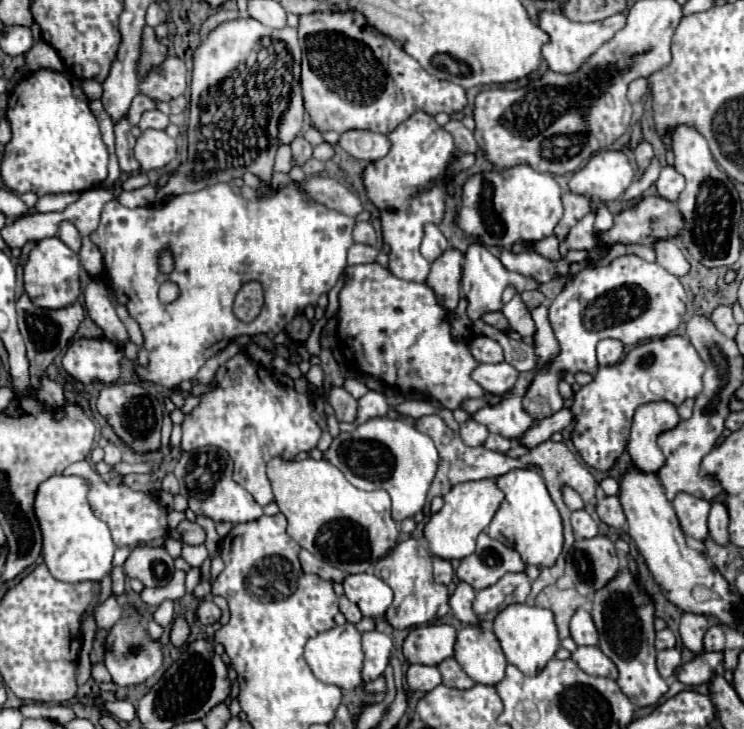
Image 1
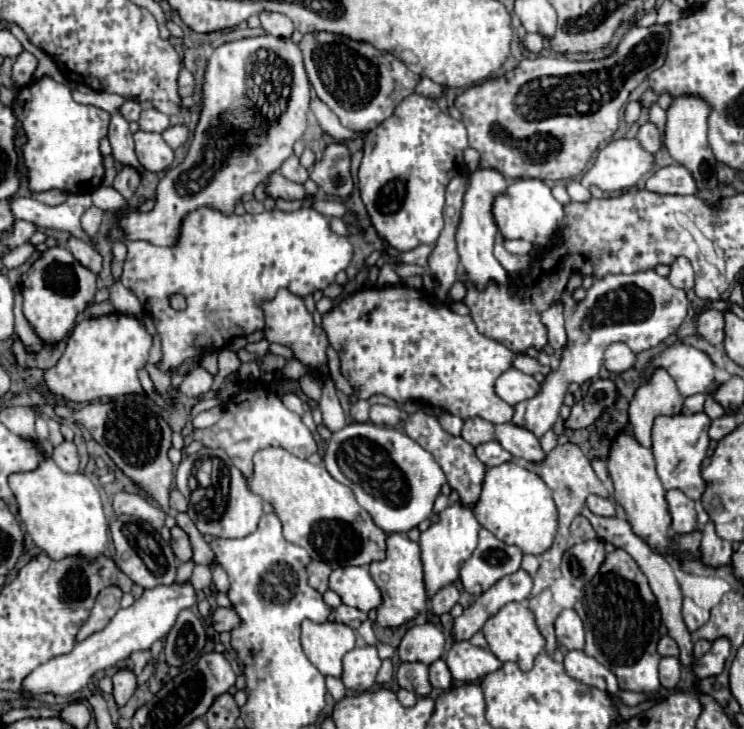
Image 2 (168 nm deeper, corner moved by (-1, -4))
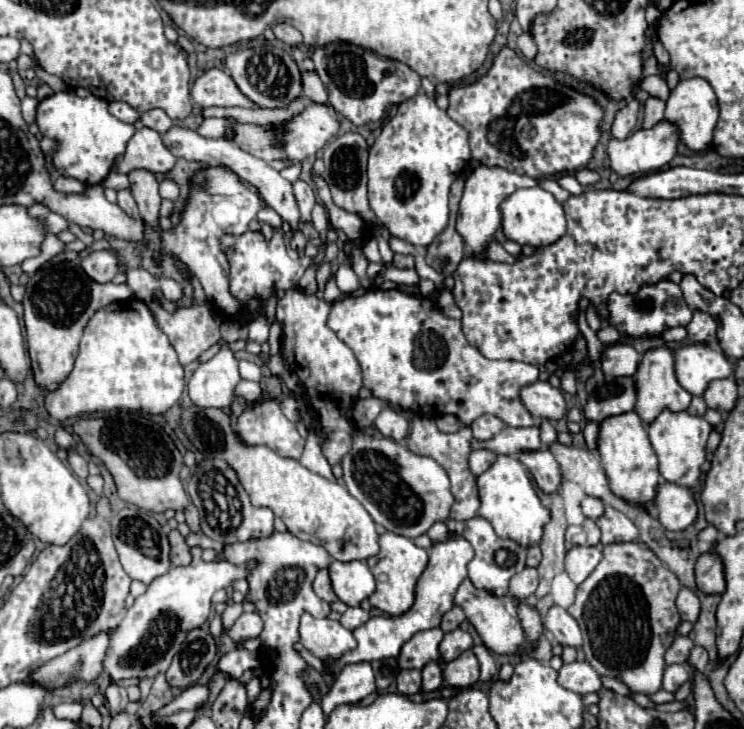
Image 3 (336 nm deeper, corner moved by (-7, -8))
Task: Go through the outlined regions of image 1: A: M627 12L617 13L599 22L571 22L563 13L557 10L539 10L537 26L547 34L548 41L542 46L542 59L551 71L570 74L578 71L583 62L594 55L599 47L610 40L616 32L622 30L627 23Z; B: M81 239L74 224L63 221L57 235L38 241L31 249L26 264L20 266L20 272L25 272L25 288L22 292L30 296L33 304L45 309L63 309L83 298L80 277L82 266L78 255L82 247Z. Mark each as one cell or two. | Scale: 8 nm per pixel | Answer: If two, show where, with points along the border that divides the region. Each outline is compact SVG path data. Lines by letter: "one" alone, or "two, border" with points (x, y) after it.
A: one
B: two, border (56, 236), (67, 245), (77, 253)

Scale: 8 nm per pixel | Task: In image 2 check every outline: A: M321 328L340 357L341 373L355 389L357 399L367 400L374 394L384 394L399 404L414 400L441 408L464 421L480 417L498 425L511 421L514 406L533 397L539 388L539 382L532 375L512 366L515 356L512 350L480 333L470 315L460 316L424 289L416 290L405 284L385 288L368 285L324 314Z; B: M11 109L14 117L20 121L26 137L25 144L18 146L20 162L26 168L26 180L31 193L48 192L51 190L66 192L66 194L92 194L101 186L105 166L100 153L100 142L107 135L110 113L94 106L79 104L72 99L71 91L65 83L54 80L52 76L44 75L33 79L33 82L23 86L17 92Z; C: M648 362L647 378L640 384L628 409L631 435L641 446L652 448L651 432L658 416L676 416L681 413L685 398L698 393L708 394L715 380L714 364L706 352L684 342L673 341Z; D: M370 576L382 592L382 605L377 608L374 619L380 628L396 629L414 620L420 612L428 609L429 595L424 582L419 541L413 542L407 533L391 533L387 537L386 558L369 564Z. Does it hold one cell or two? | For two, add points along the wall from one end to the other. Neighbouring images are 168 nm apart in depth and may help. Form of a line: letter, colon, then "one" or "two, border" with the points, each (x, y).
A: two, border (512, 366), (496, 378), (493, 389), (503, 401), (513, 407)
B: one
C: two, border (648, 376), (657, 368), (662, 368), (674, 380), (677, 391), (684, 398)
D: one

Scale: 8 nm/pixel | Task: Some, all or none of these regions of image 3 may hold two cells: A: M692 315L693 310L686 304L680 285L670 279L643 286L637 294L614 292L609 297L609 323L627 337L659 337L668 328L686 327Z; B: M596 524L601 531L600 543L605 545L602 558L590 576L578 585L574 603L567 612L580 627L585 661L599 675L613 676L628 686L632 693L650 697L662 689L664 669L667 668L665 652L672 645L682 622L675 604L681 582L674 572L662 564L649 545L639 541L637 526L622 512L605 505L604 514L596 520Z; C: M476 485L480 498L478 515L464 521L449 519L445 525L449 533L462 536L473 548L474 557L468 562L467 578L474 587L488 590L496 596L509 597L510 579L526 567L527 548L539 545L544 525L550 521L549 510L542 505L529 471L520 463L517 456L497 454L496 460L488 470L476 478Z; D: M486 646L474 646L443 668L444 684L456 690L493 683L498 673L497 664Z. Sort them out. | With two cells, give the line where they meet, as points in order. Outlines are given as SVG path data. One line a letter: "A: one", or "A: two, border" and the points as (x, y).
A: one
B: two, border (638, 541), (618, 541), (605, 545)
C: two, border (478, 515), (483, 517), (500, 537), (513, 539), (526, 549)
D: two, border (471, 650), (479, 663), (479, 683)

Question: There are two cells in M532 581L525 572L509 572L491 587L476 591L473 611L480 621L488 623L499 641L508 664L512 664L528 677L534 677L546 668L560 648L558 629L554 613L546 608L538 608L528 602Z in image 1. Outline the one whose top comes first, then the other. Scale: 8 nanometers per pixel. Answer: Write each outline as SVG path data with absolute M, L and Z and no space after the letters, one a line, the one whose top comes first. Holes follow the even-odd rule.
M509 572L491 587L476 591L473 611L480 621L491 625L495 616L509 604L528 602L532 581L525 572Z
M533 603L509 604L495 616L490 626L508 664L512 664L528 677L534 677L545 669L547 662L554 659L554 654L560 648L561 641L554 613L546 608L538 608Z

